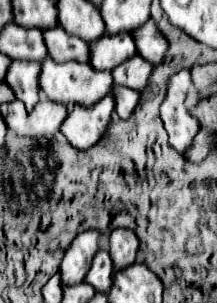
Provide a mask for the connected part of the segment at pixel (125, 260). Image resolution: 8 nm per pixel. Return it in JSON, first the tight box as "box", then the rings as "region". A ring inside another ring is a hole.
{"box":[110,229,138,273],"region":[[[114,229],[110,233],[110,257],[114,265],[114,273],[126,269],[136,261],[138,253],[138,239],[128,229]]]}

